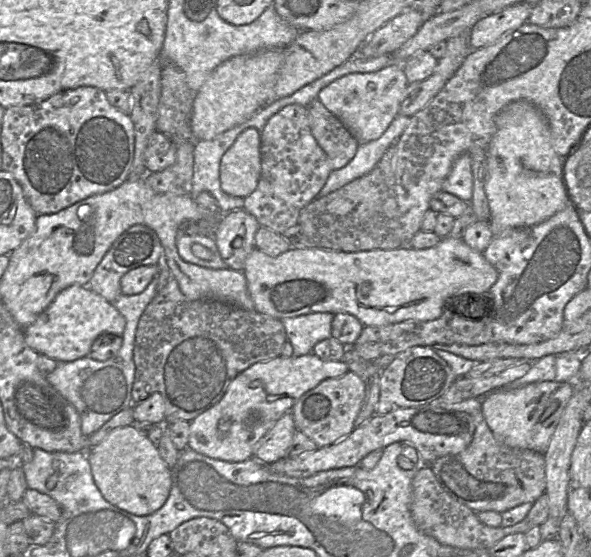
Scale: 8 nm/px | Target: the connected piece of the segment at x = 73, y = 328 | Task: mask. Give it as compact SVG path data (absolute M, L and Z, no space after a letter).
M71 285L59 292L37 319L24 329L24 335L30 348L59 363L88 356L97 337L107 333L121 337L125 326L125 318L111 302L88 286Z

